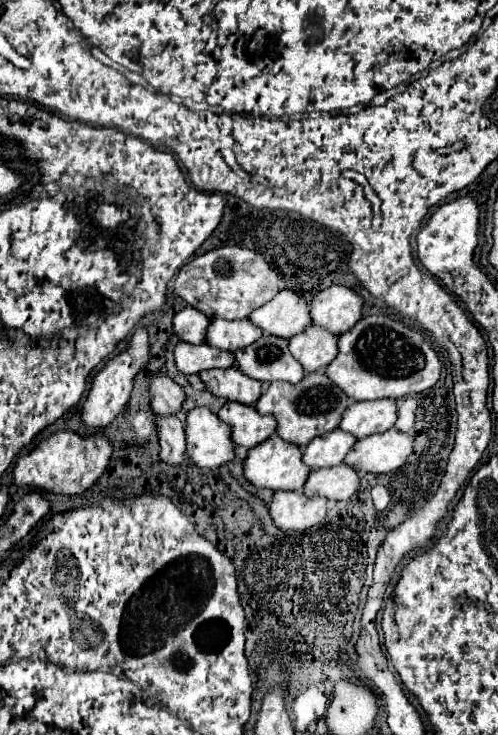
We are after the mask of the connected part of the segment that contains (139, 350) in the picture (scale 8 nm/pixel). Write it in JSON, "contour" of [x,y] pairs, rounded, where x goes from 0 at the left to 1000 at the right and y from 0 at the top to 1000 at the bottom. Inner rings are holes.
{"contour":[[[277,446],[261,463],[261,471],[257,476],[249,476],[245,482],[229,484],[221,493],[213,493],[213,498],[193,509],[189,520],[185,520],[185,528],[177,533],[177,544],[169,550],[169,558],[165,558],[165,577],[185,582],[185,585],[197,585],[197,582],[213,582],[225,577],[225,571],[249,561],[257,544],[261,544],[261,533],[269,528],[269,514],[273,509],[305,490],[305,482],[301,482],[301,463],[297,463],[297,454],[289,446]]]}

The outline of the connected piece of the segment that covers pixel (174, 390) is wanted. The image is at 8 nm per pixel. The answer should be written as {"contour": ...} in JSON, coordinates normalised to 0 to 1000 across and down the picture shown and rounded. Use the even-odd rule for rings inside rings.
{"contour":[[[313,509],[301,517],[301,539],[305,539],[305,558],[317,566],[353,566],[361,563],[373,547],[365,525],[357,525],[329,509]]]}

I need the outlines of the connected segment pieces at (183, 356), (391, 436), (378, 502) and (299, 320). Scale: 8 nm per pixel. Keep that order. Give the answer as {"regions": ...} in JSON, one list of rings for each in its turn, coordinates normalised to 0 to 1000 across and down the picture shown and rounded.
{"regions":[[[[361,465],[349,476],[353,498],[369,509],[398,509],[422,501],[462,501],[470,495],[470,482],[454,476],[434,476],[418,468],[378,468]]],[[[787,582],[771,590],[747,590],[739,596],[719,599],[691,629],[715,637],[723,645],[787,642],[819,626],[827,610],[831,593]]],[[[755,659],[755,661],[747,664],[747,680],[751,680],[751,688],[755,688],[755,694],[759,694],[759,697],[767,697],[767,694],[779,688],[779,683],[783,683],[779,667],[775,667],[771,661]]],[[[562,395],[534,416],[502,427],[502,435],[534,454],[586,460],[627,441],[618,411],[586,395]]]]}

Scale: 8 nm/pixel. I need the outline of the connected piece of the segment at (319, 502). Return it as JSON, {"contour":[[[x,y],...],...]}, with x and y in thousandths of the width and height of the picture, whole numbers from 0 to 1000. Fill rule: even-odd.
{"contour":[[[550,669],[542,702],[566,721],[614,721],[655,702],[655,678],[618,678],[610,669]]]}

